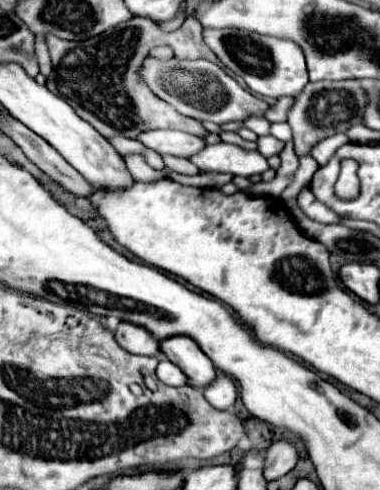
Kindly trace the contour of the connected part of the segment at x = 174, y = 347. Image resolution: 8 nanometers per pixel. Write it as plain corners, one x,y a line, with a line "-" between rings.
178,334
162,340
160,352
164,354
164,358
180,366
184,374
188,374
190,386
204,388
210,382
210,378
216,378
216,370
212,362
206,358
206,354
190,336

